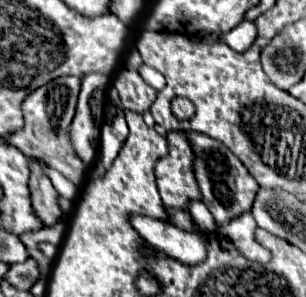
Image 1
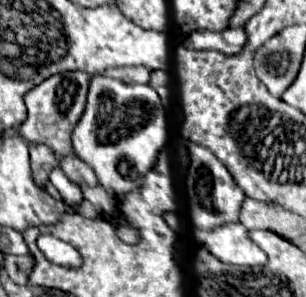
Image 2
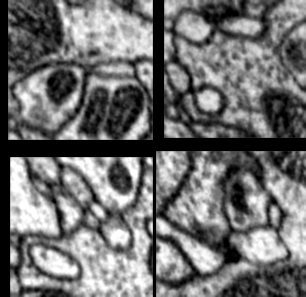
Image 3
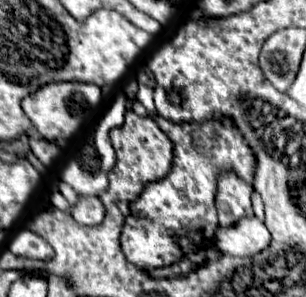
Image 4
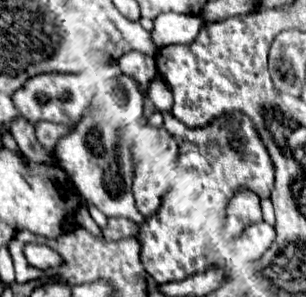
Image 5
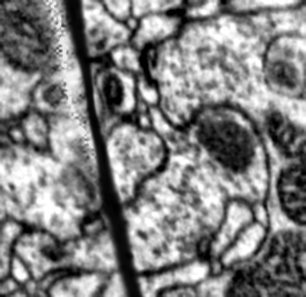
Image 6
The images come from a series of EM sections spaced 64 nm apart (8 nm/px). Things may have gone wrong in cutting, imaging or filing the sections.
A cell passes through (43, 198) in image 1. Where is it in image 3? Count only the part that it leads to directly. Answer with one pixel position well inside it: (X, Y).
(42, 164)

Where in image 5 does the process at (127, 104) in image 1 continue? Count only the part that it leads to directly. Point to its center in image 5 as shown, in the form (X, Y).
(143, 68)

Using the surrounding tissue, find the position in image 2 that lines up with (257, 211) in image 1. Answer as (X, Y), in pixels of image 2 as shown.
(244, 216)

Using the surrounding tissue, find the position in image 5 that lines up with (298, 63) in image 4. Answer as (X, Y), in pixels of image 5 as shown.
(303, 63)

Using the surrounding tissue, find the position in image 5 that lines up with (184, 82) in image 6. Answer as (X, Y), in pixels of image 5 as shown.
(200, 80)

